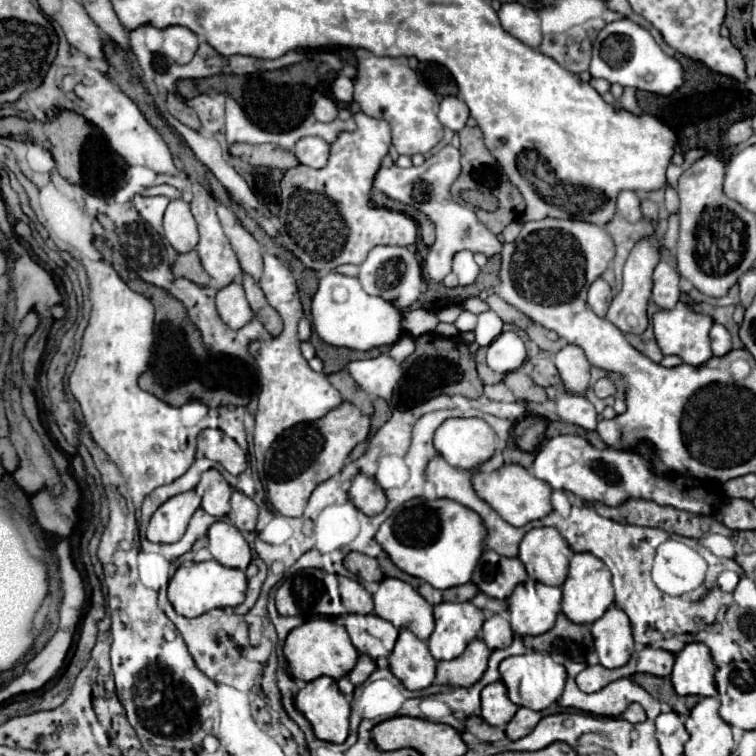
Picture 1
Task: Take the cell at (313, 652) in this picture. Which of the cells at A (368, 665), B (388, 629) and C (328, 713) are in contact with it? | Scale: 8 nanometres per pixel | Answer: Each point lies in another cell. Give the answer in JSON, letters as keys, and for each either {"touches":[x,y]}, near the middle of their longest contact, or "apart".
{"A":{"touches":[354,666]},"B":{"touches":[351,639]},"C":{"touches":[321,676]}}

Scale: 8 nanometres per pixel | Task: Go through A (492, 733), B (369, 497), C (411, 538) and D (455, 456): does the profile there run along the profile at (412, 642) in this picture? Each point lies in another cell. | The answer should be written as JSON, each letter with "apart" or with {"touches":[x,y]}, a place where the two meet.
{"A":"apart","B":"apart","C":"apart","D":"apart"}

